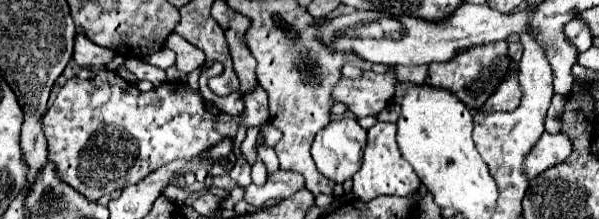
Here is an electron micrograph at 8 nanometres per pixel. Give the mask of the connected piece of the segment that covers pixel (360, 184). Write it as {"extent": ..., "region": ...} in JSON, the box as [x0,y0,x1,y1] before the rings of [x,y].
{"extent":[354,122,420,200],"region":[[[378,122],[368,130],[368,146],[364,150],[364,164],[354,174],[354,196],[358,200],[372,200],[382,194],[394,196],[410,196],[420,188],[420,178],[416,176],[414,168],[402,158],[398,144],[396,144],[396,124]]]}

